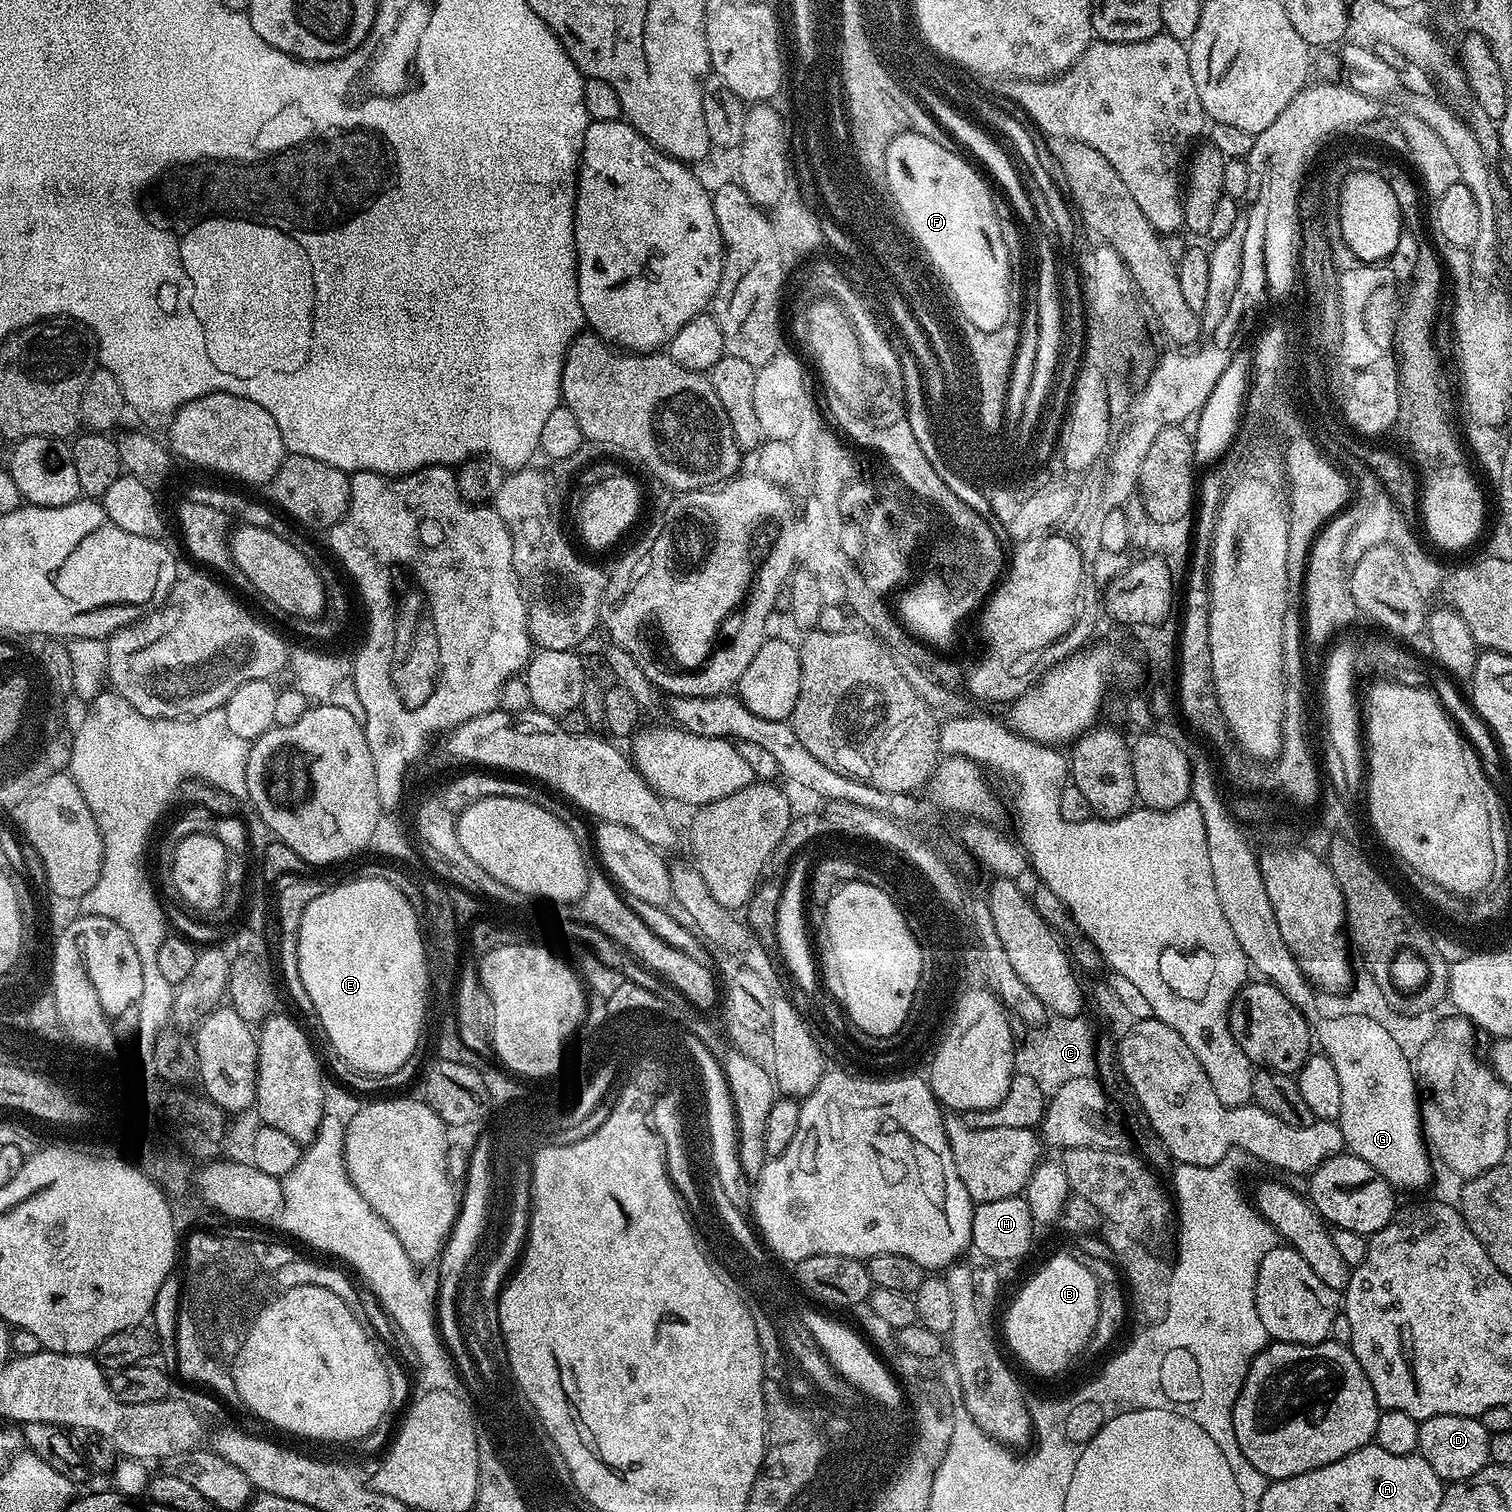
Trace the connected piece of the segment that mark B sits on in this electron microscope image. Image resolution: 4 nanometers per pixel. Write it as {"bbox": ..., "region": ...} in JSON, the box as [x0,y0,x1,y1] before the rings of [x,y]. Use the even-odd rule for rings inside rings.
{"bbox":[1004,1256,1101,1376],"region":[[[1052,1256],[1024,1285],[1008,1308],[1004,1336],[1012,1352],[1032,1372],[1052,1376],[1075,1361],[1085,1346],[1088,1328],[1098,1322],[1096,1289],[1101,1285],[1082,1259]]]}

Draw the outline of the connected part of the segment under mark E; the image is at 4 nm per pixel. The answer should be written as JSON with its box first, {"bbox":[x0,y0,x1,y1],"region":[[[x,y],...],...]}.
{"bbox":[297,884,430,1076],"region":[[[363,884],[353,888],[339,888],[332,896],[326,896],[312,908],[302,914],[299,936],[297,938],[297,970],[300,972],[302,986],[313,1003],[315,1019],[319,1027],[324,1027],[328,1040],[332,1043],[335,1055],[344,1060],[358,1072],[366,1072],[369,1076],[385,1076],[409,1063],[420,1044],[420,1031],[424,1028],[424,1003],[430,1000],[428,965],[425,963],[425,933],[422,931],[422,920],[417,909],[410,901],[403,901],[392,893],[387,886]]]}

